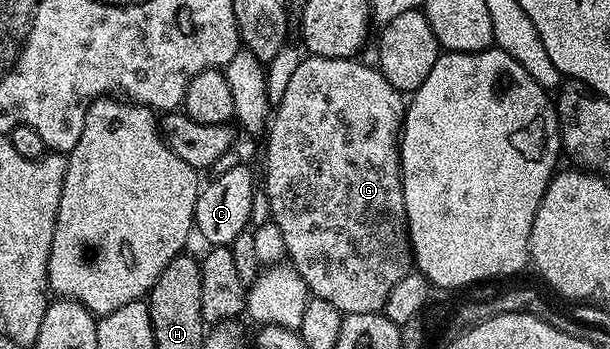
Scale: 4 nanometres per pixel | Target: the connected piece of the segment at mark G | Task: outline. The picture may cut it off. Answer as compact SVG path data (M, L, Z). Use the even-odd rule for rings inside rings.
M309 55L298 60L291 79L283 91L283 99L275 106L271 124L267 129L269 142L265 145L265 197L269 200L272 220L283 233L283 243L288 260L297 268L305 281L305 288L319 299L325 299L342 315L347 313L379 313L384 310L391 287L399 283L411 271L411 250L409 248L409 227L405 224L405 200L401 182L401 147L399 138L405 119L406 102L403 95L381 74L380 68L364 65L361 59L331 59L325 56Z

